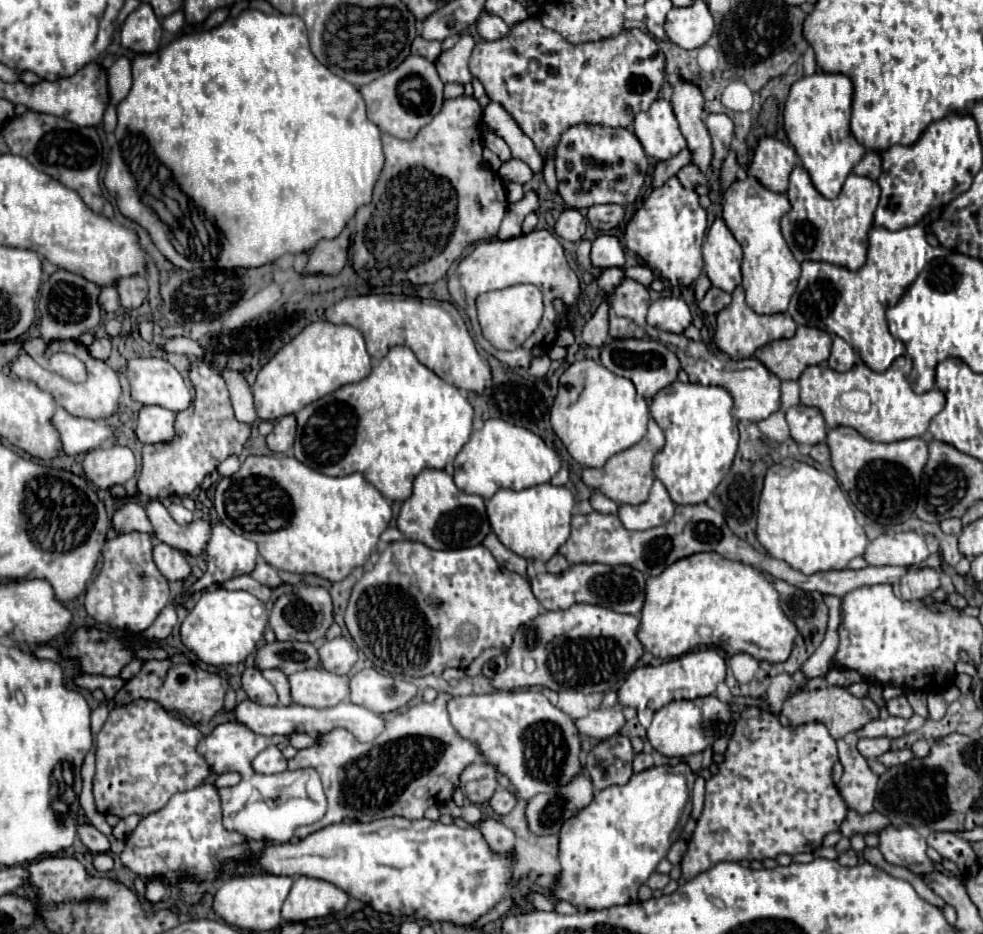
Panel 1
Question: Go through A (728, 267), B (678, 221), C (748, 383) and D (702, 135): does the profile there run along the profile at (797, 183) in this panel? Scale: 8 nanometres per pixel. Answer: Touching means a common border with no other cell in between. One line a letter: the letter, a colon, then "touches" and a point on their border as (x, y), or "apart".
A: apart
B: apart
C: apart
D: apart

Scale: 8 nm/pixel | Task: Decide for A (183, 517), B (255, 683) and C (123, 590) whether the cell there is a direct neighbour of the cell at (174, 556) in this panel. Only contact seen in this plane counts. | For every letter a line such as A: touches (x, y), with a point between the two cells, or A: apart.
A: apart
B: apart
C: touches (156, 565)

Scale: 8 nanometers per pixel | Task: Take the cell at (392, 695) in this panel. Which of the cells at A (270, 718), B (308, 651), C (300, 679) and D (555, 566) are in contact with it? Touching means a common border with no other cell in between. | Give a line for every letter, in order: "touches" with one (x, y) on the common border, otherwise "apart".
A: touches (367, 708)
B: apart
C: touches (349, 688)
D: apart

